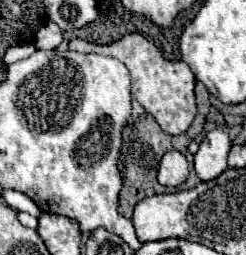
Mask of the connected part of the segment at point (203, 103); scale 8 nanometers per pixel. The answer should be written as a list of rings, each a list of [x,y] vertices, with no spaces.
[[[196,82],[194,92],[196,95],[196,104],[198,104],[198,114],[206,116],[208,110],[210,110],[210,94],[204,88],[204,84],[200,84],[200,82]]]

